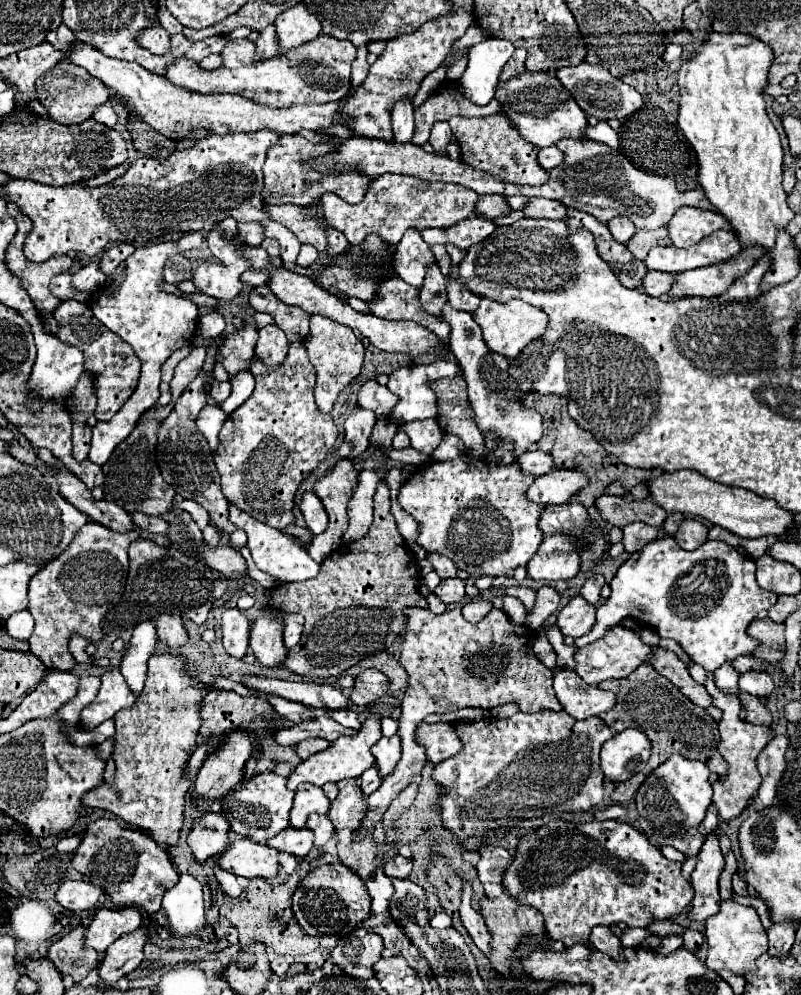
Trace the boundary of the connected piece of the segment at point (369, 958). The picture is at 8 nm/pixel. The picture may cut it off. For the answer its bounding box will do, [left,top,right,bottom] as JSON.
[331,928,383,978]

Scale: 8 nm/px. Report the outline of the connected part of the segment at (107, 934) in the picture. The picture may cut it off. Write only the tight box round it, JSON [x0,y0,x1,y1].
[85,908,141,956]

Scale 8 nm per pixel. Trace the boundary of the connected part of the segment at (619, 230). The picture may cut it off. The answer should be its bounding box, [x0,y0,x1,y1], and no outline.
[607,216,637,244]

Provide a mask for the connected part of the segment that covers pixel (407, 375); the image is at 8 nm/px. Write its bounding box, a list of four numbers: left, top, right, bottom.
[387,360,459,424]

